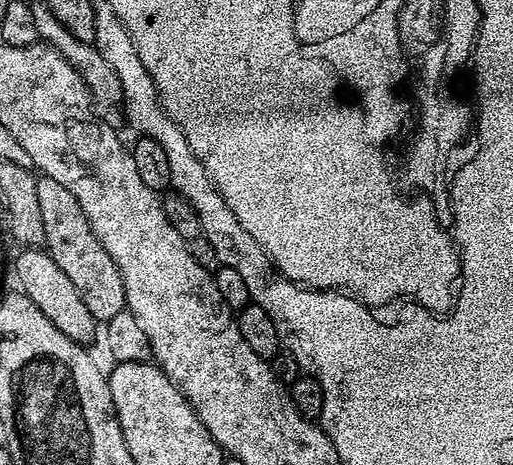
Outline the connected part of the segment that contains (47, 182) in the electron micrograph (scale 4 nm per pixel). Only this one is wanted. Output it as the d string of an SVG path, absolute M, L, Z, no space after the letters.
M49 176L39 177L36 196L40 200L41 219L44 222L45 251L50 254L57 267L73 281L73 286L80 292L80 297L84 300L85 307L92 312L92 316L99 323L106 323L109 318L116 316L116 312L126 309L124 280L112 256L108 256L96 232L92 232L88 216L84 216L84 208L80 208L76 196L72 196L72 192L64 188L64 184L59 184Z

